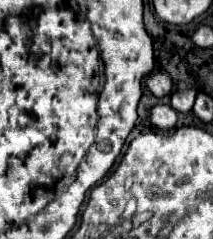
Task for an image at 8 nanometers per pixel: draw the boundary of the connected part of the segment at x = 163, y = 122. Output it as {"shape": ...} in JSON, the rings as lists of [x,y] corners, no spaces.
{"shape":[[[158,103],[150,109],[150,123],[156,127],[156,129],[162,129],[162,131],[168,131],[176,125],[176,119],[178,119],[178,113],[170,107],[170,105],[164,105],[164,103]]]}

